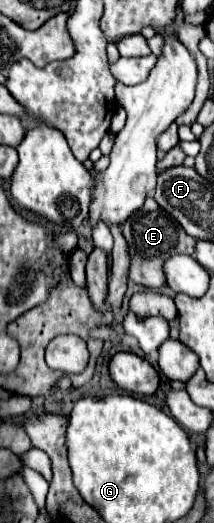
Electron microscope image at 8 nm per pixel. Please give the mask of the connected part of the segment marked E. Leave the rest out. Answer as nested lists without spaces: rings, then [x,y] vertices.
[[[152,197],[146,199],[142,209],[138,209],[136,213],[132,213],[132,217],[128,217],[128,221],[122,225],[122,229],[124,229],[124,237],[128,241],[130,259],[132,259],[130,279],[134,283],[140,283],[150,289],[158,289],[166,283],[164,273],[162,273],[162,263],[168,257],[178,255],[178,253],[186,253],[186,255],[194,253],[196,239],[188,237],[188,233],[184,233],[184,229],[180,229],[180,225],[176,225],[176,221],[172,221],[172,217],[166,219],[164,209],[160,209]]]

